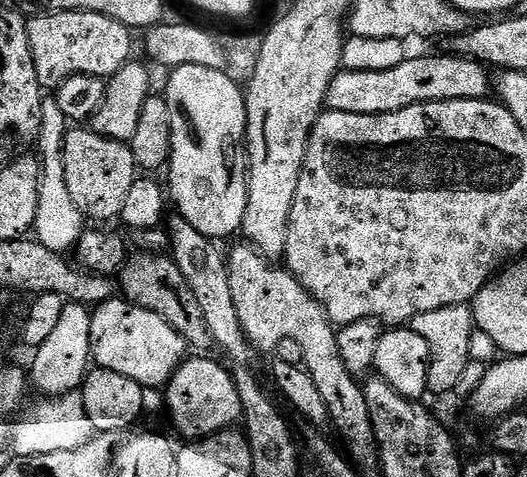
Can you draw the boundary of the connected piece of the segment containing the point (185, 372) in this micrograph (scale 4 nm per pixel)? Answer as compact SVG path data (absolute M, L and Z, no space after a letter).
M210 356L194 357L198 358L187 357L166 383L166 410L186 440L205 440L237 427L234 425L239 425L242 405L229 369L221 361L206 358Z

